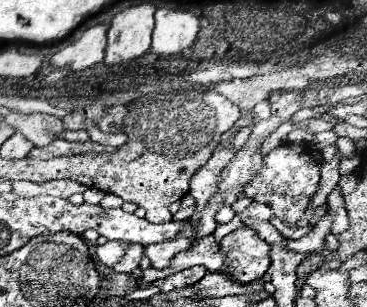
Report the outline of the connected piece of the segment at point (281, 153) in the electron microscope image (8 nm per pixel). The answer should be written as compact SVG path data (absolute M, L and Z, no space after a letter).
M283 143L263 157L261 169L251 179L251 183L245 185L243 191L253 201L269 205L273 215L283 219L287 227L299 227L299 221L307 211L311 197L319 191L319 179L321 179L319 169L321 169L321 161L319 159L315 161L309 149L293 143Z

